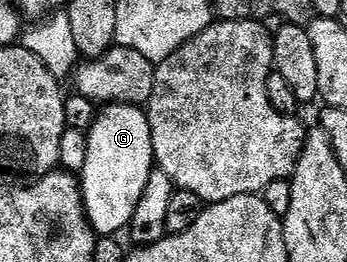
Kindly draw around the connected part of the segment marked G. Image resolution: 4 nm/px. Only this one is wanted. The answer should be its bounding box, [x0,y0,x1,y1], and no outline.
[78,104,154,235]

